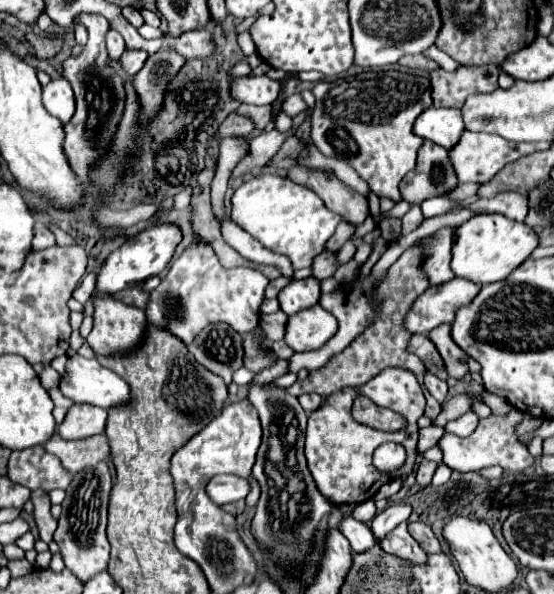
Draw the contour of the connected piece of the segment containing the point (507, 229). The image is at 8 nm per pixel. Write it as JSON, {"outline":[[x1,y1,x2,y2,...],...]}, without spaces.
{"outline":[[480,214,456,228,452,246,452,270,458,278,474,284,492,284,508,278,538,246,538,234,524,222,508,220,500,214]]}

